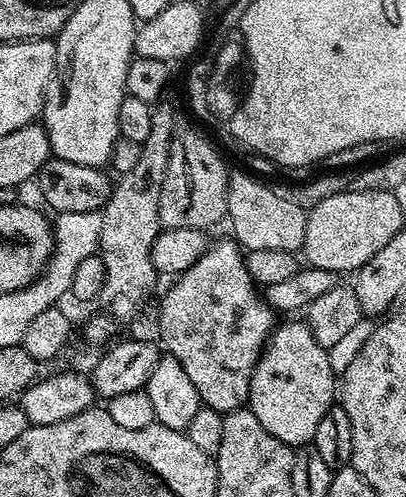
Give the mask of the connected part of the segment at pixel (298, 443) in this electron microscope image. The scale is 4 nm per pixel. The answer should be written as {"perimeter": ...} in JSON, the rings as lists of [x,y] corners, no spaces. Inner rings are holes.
{"perimeter":[[[280,322],[272,331],[271,338],[263,348],[263,356],[255,367],[251,378],[249,409],[268,433],[273,433],[277,441],[281,441],[289,448],[308,446],[314,440],[321,417],[325,417],[325,413],[336,402],[337,371],[331,368],[331,359],[327,355],[330,355],[328,348],[322,347],[317,341],[317,337],[311,332],[309,322]]]}

